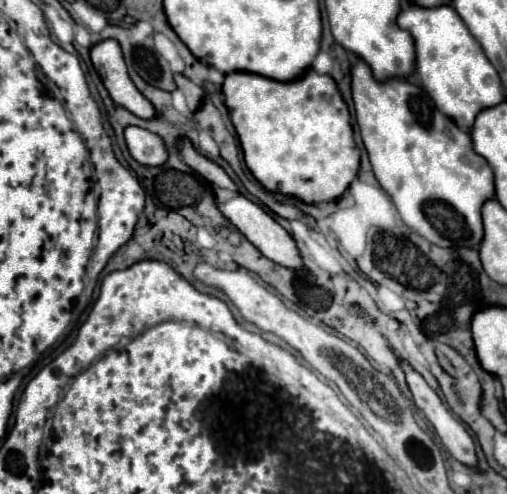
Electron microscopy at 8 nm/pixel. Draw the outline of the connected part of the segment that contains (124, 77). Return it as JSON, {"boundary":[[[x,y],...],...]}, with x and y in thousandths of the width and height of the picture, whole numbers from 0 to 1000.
{"boundary":[[[209,79],[193,91],[185,91],[178,115],[181,115],[181,128],[185,128],[193,152],[201,156],[217,196],[225,200],[225,209],[249,217],[256,229],[272,233],[276,241],[308,237],[304,213],[256,164],[237,91],[225,79]]]}

